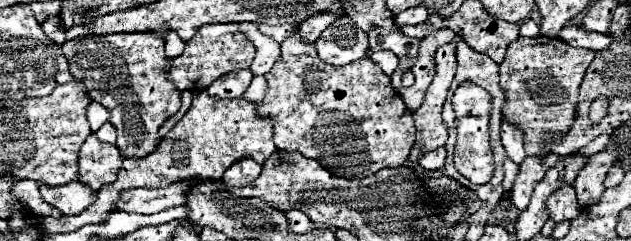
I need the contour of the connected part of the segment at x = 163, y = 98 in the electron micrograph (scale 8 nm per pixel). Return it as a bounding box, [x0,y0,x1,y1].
[61,33,181,157]

